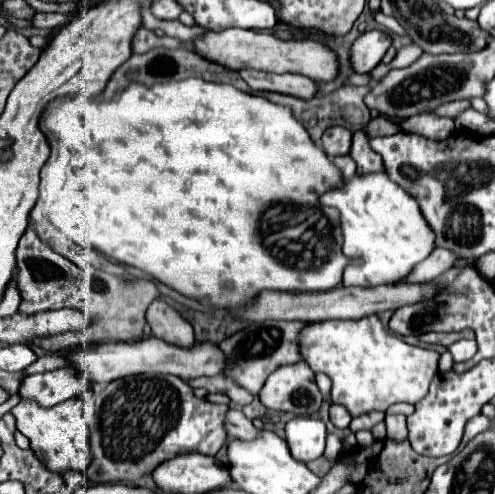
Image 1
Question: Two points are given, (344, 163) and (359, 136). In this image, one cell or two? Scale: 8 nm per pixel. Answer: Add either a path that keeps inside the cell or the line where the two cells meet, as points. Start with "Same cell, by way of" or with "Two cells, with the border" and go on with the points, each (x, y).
Two cells, with the border (349, 154), (350, 157), (352, 157), (352, 159), (354, 159), (354, 161), (356, 162), (356, 175)

